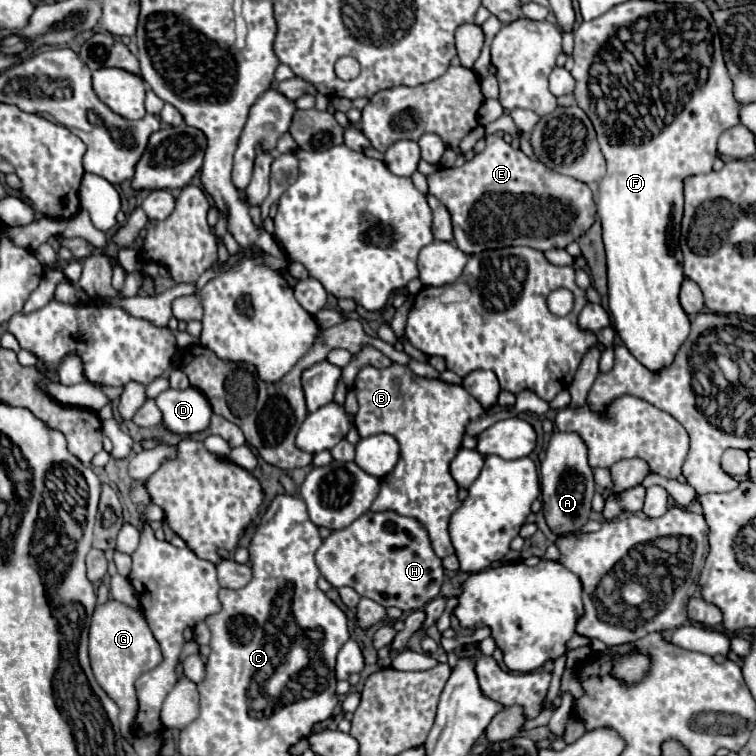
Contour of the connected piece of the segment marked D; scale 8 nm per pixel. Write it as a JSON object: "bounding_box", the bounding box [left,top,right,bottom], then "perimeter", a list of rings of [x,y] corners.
{"bounding_box":[155,387,213,435],"perimeter":[[[195,387],[167,389],[155,397],[163,413],[163,425],[179,435],[191,435],[209,427],[213,415],[209,401]]]}

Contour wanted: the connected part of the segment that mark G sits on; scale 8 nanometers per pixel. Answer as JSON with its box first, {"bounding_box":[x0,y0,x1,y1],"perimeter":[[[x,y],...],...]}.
{"bounding_box":[89,599,163,737],"perimeter":[[[109,599],[103,605],[97,605],[91,619],[91,629],[89,629],[89,659],[91,659],[91,667],[97,683],[121,709],[121,715],[119,715],[121,733],[125,737],[131,735],[131,725],[137,713],[137,697],[135,697],[133,685],[139,675],[157,667],[163,659],[161,649],[143,613],[115,599]]]}

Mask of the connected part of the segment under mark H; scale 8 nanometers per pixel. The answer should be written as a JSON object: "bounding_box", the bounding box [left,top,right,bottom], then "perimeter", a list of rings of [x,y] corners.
{"bounding_box":[315,511,445,613],"perimeter":[[[369,511],[349,527],[331,531],[315,553],[315,563],[333,587],[351,587],[361,597],[369,597],[383,607],[399,607],[405,613],[419,611],[433,601],[441,591],[445,575],[423,525],[393,511]]]}

